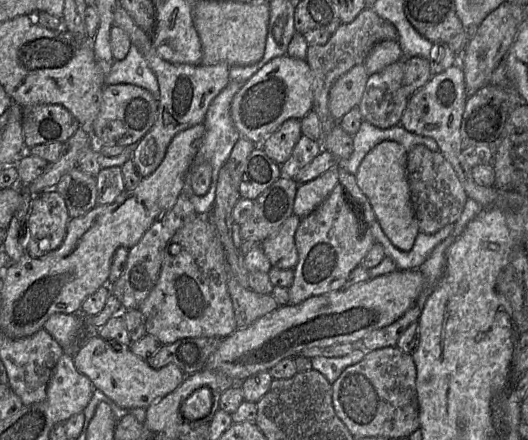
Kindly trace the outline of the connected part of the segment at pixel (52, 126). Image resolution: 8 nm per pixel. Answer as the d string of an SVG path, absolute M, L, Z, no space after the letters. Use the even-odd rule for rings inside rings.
M59 104L23 107L23 132L27 151L40 144L67 142L81 127L76 117Z

